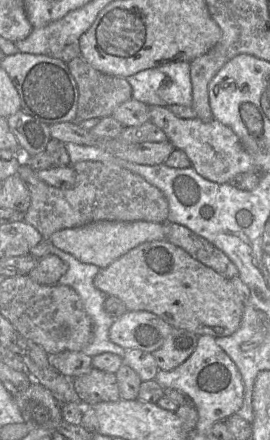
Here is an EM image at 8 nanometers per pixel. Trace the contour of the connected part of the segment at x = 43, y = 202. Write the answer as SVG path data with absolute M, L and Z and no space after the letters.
M22 161L17 176L27 186L31 203L24 222L33 226L44 239L55 232L81 227L97 221L168 221L169 206L164 194L141 176L113 163L80 161L73 165L76 182L71 189L60 189L40 180L36 171Z

